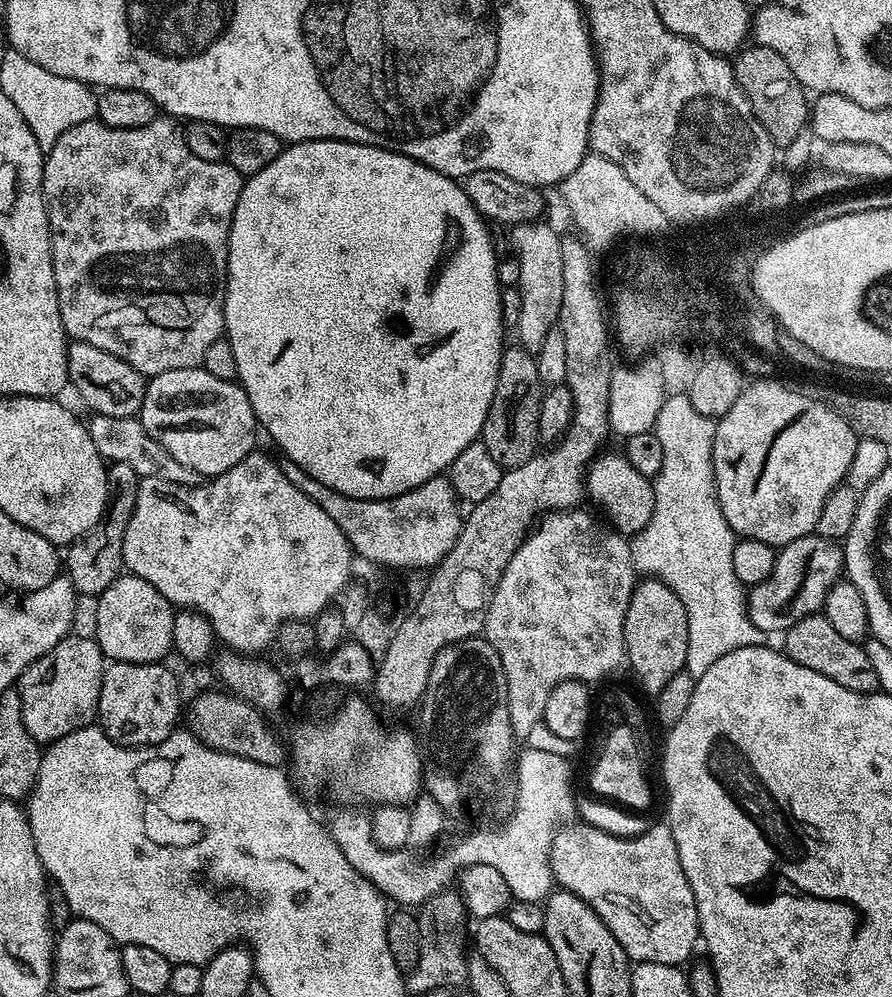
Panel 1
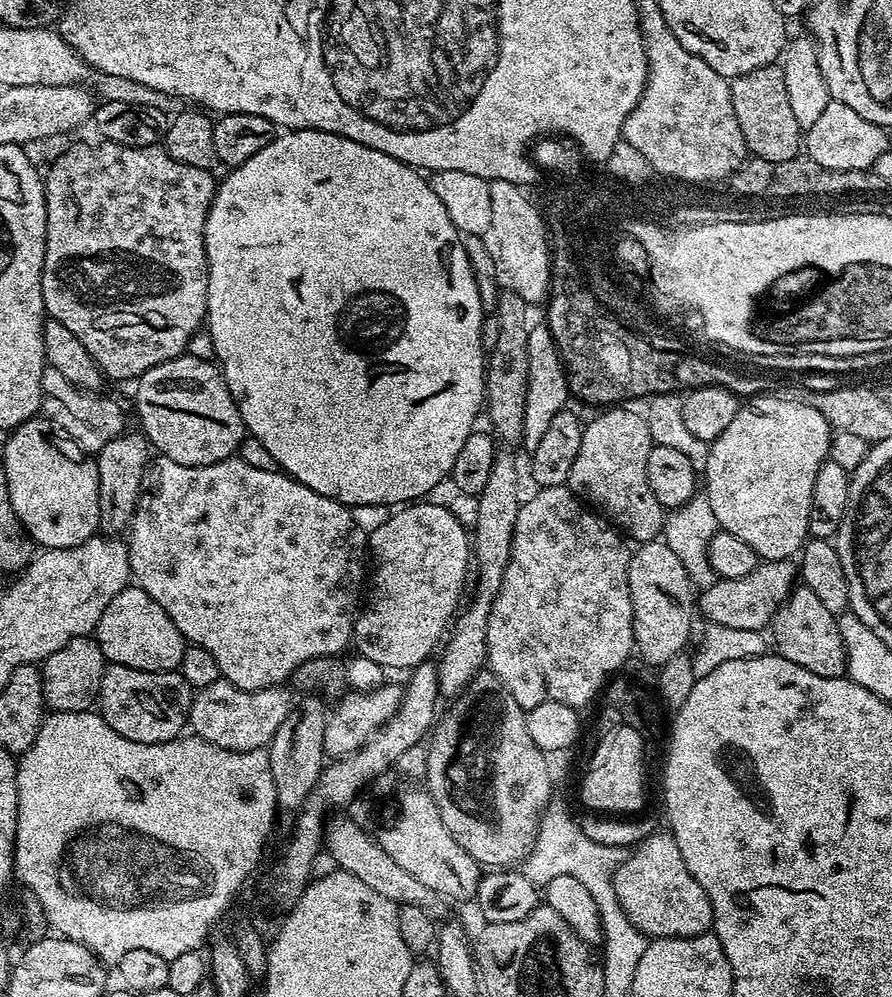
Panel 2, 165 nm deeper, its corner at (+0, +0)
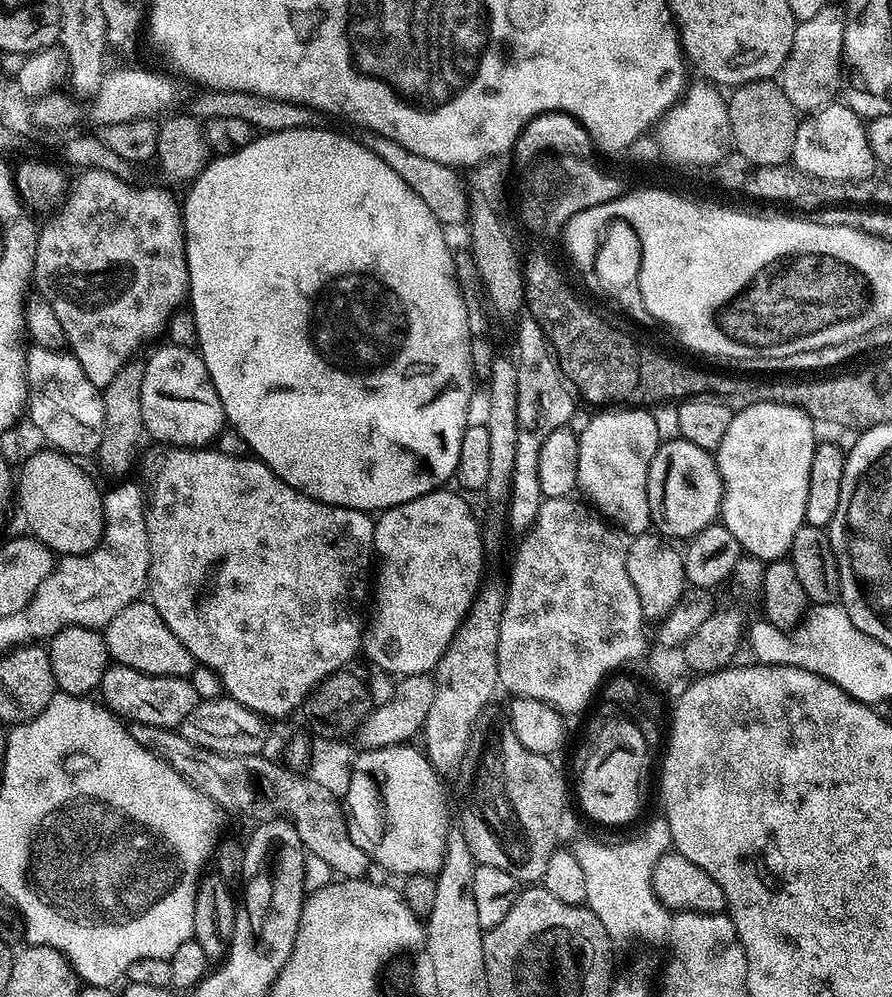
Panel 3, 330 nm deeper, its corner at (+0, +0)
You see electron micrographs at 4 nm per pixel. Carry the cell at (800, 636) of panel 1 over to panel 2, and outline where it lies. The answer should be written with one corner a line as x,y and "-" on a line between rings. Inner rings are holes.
803,586
793,588
774,614
770,640
782,658
794,662
794,666
802,666
802,670
810,670
810,674
818,674
818,678
838,678
847,673
848,660
844,657
838,617
822,606
814,590

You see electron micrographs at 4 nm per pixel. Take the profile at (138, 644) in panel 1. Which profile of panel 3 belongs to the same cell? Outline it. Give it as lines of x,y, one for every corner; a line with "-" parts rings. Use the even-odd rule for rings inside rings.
141,598
135,604
126,606
102,629
104,641
108,647
108,655
115,663
130,666
130,670
138,670
151,676
183,676
191,677
198,666
192,659
190,650
178,642
174,630
162,622
162,614
147,599

